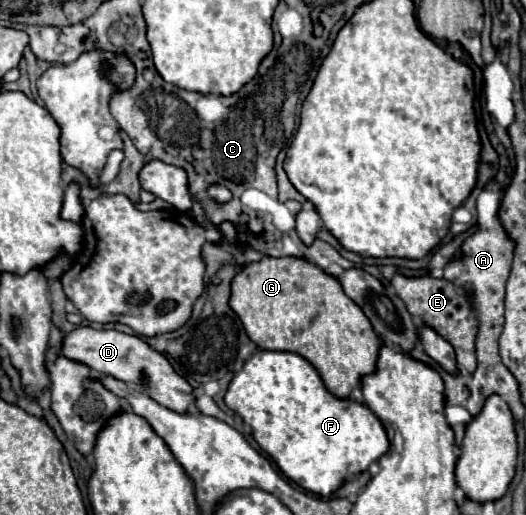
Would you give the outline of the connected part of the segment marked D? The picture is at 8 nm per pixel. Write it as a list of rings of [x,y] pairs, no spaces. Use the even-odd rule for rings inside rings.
[[[78,327],[62,339],[62,355],[88,365],[96,373],[108,373],[110,377],[116,377],[128,385],[146,389],[156,403],[168,405],[168,409],[176,409],[176,413],[188,413],[190,405],[196,401],[192,385],[176,373],[176,369],[162,353],[154,351],[140,337],[132,337],[120,331],[96,331],[90,327]]]

